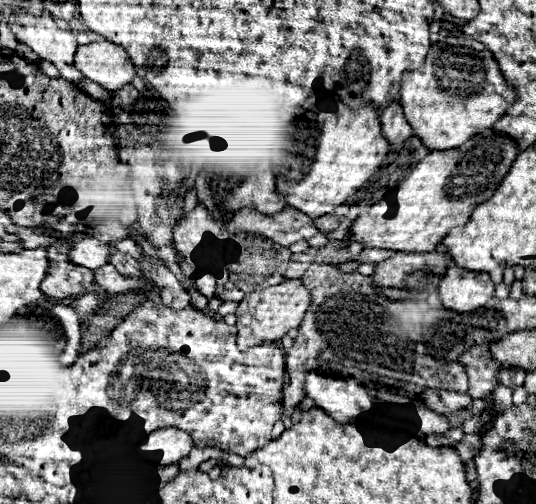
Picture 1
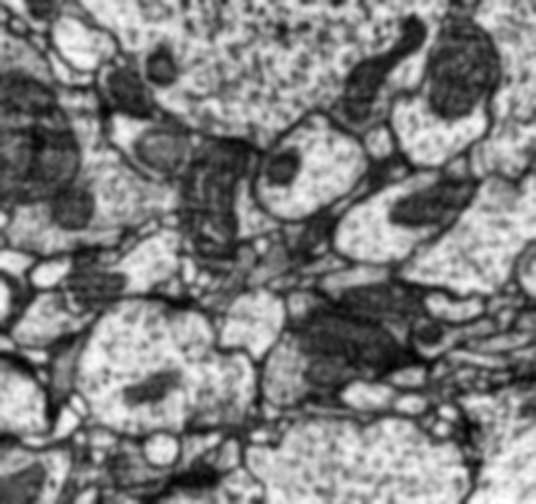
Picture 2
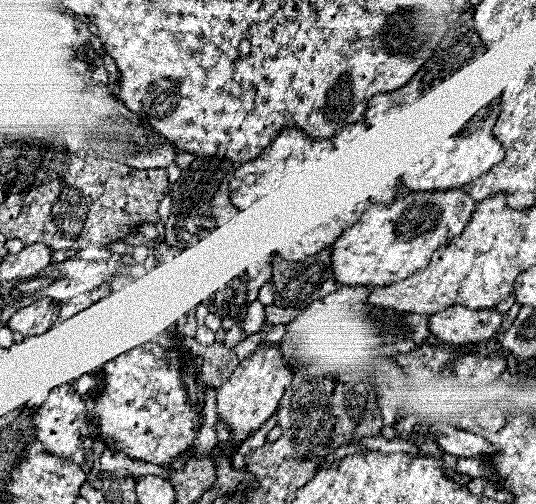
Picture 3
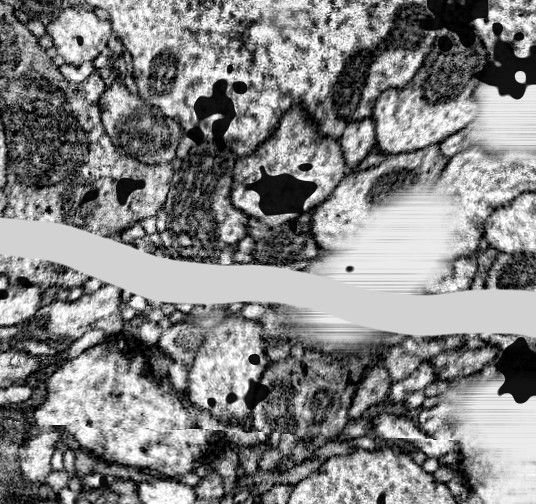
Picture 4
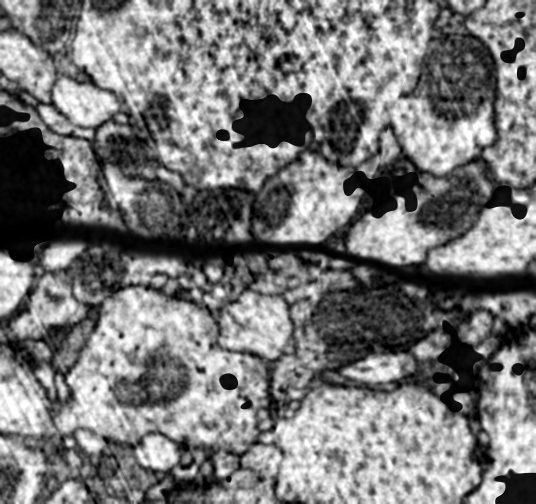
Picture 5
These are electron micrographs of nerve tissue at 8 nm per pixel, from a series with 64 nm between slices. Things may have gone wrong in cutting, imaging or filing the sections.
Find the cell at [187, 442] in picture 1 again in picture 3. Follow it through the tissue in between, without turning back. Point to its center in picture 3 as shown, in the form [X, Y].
[155, 495]

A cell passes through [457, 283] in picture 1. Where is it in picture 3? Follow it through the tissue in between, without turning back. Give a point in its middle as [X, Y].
[455, 325]

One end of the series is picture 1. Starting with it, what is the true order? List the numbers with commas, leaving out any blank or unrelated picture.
1, 5, 2, 4, 3

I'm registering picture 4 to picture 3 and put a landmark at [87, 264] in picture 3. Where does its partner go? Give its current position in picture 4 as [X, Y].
[64, 314]

